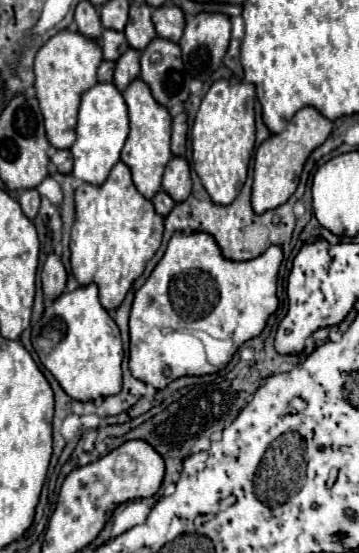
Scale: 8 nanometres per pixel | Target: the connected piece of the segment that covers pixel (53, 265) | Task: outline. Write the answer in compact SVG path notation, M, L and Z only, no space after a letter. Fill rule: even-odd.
M51 252L47 256L47 260L43 264L43 272L41 272L41 284L43 284L45 296L47 298L61 296L61 292L65 290L65 282L67 282L67 272L61 262L61 256Z

